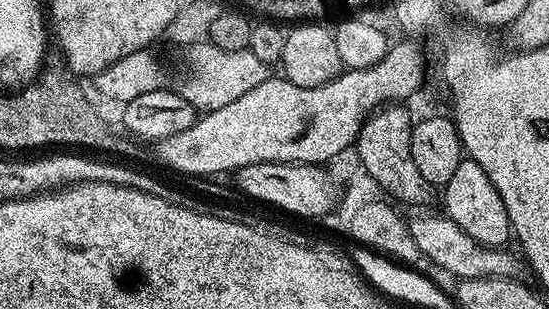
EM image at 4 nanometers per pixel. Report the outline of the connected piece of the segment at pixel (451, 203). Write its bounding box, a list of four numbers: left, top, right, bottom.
[441,159,513,249]

